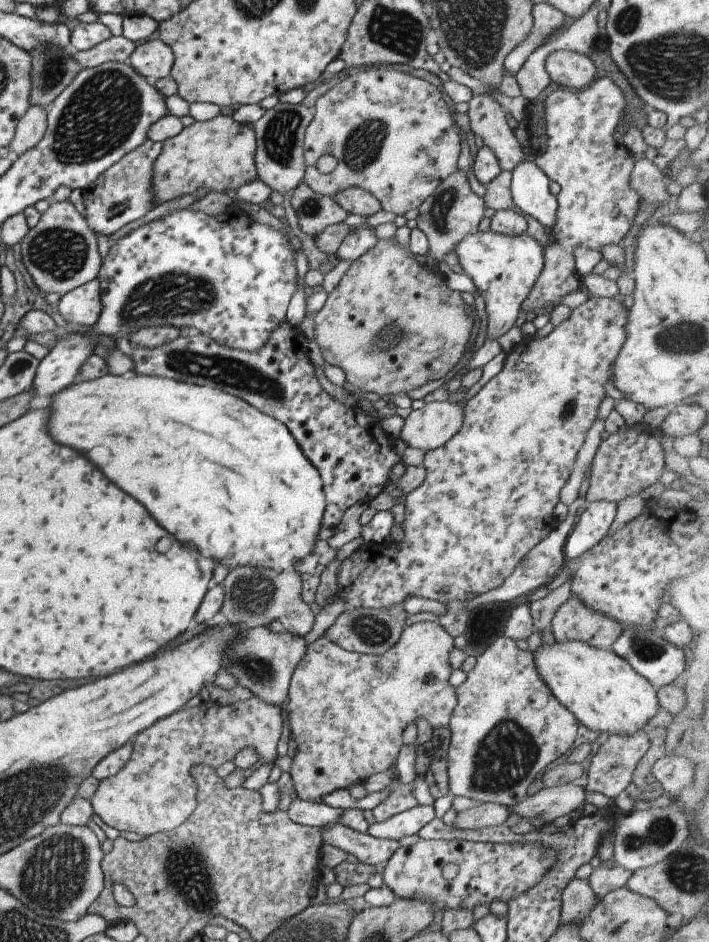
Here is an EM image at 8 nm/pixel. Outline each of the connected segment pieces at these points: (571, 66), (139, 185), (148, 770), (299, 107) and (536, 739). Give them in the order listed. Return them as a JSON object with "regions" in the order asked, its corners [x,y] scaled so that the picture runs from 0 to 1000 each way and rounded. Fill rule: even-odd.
{"regions":[[[[781,53],[770,62],[766,77],[788,92],[827,94],[841,85],[842,73],[831,59],[810,53]]],[[[206,149],[200,155],[181,161],[172,170],[166,170],[161,176],[155,176],[155,179],[144,183],[133,193],[116,201],[120,231],[130,245],[155,251],[183,236],[203,230],[217,221],[220,206],[214,195],[214,180],[220,168],[228,163],[228,157],[228,151]]],[[[364,739],[329,747],[303,747],[296,742],[283,748],[248,756],[231,764],[223,764],[212,775],[203,775],[192,781],[189,796],[178,813],[155,826],[140,830],[138,838],[127,849],[131,863],[152,877],[169,883],[190,883],[197,887],[210,887],[231,881],[244,881],[258,875],[262,868],[279,858],[279,830],[274,828],[274,818],[283,813],[305,817],[307,814],[330,808],[333,800],[343,795],[357,795],[371,811],[384,811],[395,801],[391,791],[399,774],[398,753],[381,749]]],[[[394,108],[386,115],[375,116],[372,123],[357,133],[362,150],[360,160],[362,189],[382,202],[403,207],[427,193],[432,183],[427,154],[434,134],[441,130],[443,123],[443,115],[432,115],[427,110]]],[[[707,675],[701,677],[671,701],[671,706],[663,714],[659,715],[657,722],[642,730],[643,732],[643,752],[640,752],[638,761],[635,762],[635,792],[632,794],[632,834],[633,841],[640,845],[654,845],[654,847],[666,847],[678,852],[698,852],[711,856],[725,856],[731,851],[736,851],[743,847],[743,839],[748,832],[757,829],[756,824],[764,823],[764,818],[770,813],[776,813],[781,807],[787,807],[800,796],[810,790],[815,779],[817,768],[812,760],[804,757],[779,737],[776,730],[770,728],[770,724],[762,720],[756,707],[753,707],[753,699],[745,690],[735,690],[728,685],[728,679]]]]}

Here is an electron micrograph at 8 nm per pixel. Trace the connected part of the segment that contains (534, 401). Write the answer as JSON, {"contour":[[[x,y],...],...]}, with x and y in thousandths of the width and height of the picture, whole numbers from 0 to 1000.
{"contour":[[[832,314],[824,323],[807,329],[801,339],[784,345],[773,357],[763,360],[743,359],[722,369],[722,374],[714,378],[708,394],[691,402],[654,429],[652,454],[629,469],[628,473],[599,480],[597,495],[602,502],[601,510],[588,520],[578,522],[571,531],[573,542],[566,558],[570,571],[561,577],[550,573],[540,579],[523,579],[505,583],[482,597],[477,614],[480,624],[477,624],[475,633],[488,639],[489,645],[544,645],[556,641],[568,641],[567,639],[575,633],[588,633],[628,642],[629,639],[638,639],[638,637],[664,638],[677,631],[685,631],[702,624],[722,609],[722,605],[733,599],[733,594],[786,559],[787,552],[781,548],[781,539],[790,533],[790,521],[801,512],[807,495],[812,490],[812,483],[843,442],[846,429],[855,420],[853,409],[866,399],[866,386],[869,386],[866,382],[872,380],[877,365],[883,363],[883,342],[886,342],[889,327],[880,326],[877,320],[874,314],[866,314],[866,316]]]}

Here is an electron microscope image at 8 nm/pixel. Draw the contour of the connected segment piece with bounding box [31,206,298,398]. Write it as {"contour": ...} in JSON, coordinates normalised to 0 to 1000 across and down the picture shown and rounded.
{"contour":[[[327,219],[322,221],[322,226],[313,225],[305,229],[296,229],[289,225],[281,223],[265,223],[258,221],[257,223],[243,223],[240,227],[234,227],[224,232],[216,234],[209,238],[186,244],[166,256],[158,258],[155,265],[142,280],[141,288],[138,289],[138,308],[141,308],[141,323],[144,323],[144,329],[141,329],[141,338],[133,346],[124,346],[124,355],[121,357],[117,354],[106,352],[104,350],[96,350],[93,359],[87,359],[85,363],[78,363],[71,369],[71,375],[56,383],[56,387],[52,392],[49,403],[44,410],[48,414],[49,420],[62,420],[62,423],[71,423],[76,418],[82,418],[82,414],[90,414],[93,410],[99,410],[110,403],[114,389],[118,384],[133,376],[133,368],[137,365],[161,366],[158,363],[165,359],[179,359],[195,348],[209,348],[209,346],[248,346],[248,348],[268,348],[269,352],[279,352],[282,355],[291,355],[293,359],[299,359],[302,363],[313,365],[313,367],[322,367],[322,369],[330,369],[330,372],[344,372],[350,376],[358,376],[364,374],[381,359],[381,355],[386,355],[386,350],[392,348],[392,344],[403,341],[405,324],[409,322],[410,316],[415,314],[419,301],[420,301],[420,288],[417,285],[416,271],[417,266],[412,263],[410,259],[405,259],[403,249],[398,248],[395,244],[384,242],[381,239],[362,237],[358,231],[347,225],[341,227],[337,223],[330,223]]]}

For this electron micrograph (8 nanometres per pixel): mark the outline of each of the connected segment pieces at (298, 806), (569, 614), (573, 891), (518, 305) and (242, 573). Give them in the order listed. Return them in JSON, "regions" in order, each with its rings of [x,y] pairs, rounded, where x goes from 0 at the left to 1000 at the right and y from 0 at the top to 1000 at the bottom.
{"regions":[[[[422,846],[406,858],[406,865],[415,873],[450,879],[463,875],[482,875],[480,873],[482,862],[484,855],[467,857],[451,851],[423,849]]],[[[804,633],[787,645],[777,661],[784,682],[818,679],[850,690],[862,689],[877,671],[877,662],[852,654],[849,648],[829,645],[815,633]]],[[[807,932],[793,947],[793,977],[788,982],[801,983],[810,979],[815,981],[827,979],[841,963],[842,955],[828,934]]],[[[671,246],[671,248],[652,255],[643,263],[640,263],[639,283],[652,290],[663,293],[669,301],[677,308],[677,312],[683,315],[684,339],[688,341],[685,346],[685,360],[701,361],[709,355],[714,355],[726,344],[732,332],[736,329],[736,321],[742,321],[750,304],[759,299],[759,295],[764,293],[764,287],[770,282],[770,261],[762,259],[760,256],[740,248],[711,249],[697,246]]],[[[341,601],[324,606],[312,622],[316,624],[319,635],[303,657],[306,661],[339,662],[341,660],[350,666],[374,666],[386,660],[395,668],[426,677],[441,667],[446,653],[425,635],[426,614],[415,601],[401,607]]]]}

